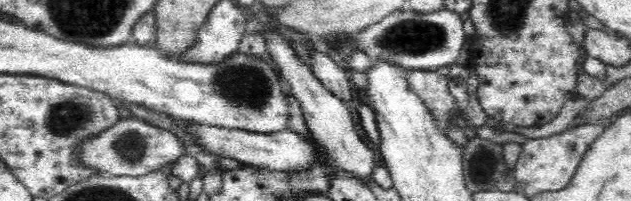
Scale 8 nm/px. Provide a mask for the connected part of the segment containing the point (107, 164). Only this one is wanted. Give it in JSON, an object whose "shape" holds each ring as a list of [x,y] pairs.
{"shape":[[[137,117],[117,121],[115,126],[103,130],[92,140],[81,142],[79,147],[74,155],[79,163],[99,171],[99,174],[113,176],[143,176],[159,168],[168,167],[188,155],[187,145],[181,143],[177,135],[151,126]]]}

